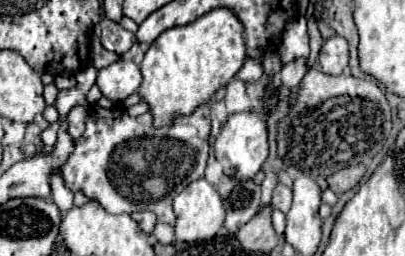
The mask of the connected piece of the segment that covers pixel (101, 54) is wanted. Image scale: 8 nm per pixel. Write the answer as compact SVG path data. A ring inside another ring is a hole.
M91 35L91 41L93 41L93 65L95 65L95 69L103 69L103 65L111 65L119 59L117 53L101 47L97 35Z

